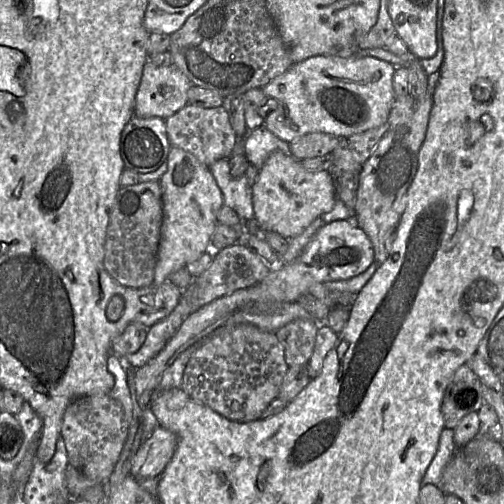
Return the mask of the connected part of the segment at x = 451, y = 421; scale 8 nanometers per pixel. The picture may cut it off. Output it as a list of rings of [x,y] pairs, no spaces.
[[[467,364],[460,366],[445,389],[441,410],[444,425],[454,430],[460,420],[483,404],[482,383]]]

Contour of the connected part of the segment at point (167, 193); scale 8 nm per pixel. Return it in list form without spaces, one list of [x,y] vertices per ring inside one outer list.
[[[171,146],[168,169],[160,179],[163,220],[153,284],[160,285],[173,272],[197,260],[211,250],[211,238],[218,223],[217,213],[223,205],[223,195],[210,168],[191,153]]]

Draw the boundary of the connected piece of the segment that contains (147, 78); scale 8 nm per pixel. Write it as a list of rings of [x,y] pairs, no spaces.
[[[147,61],[135,98],[134,115],[140,118],[160,117],[168,119],[188,104],[188,91],[193,84],[175,65],[156,66]]]

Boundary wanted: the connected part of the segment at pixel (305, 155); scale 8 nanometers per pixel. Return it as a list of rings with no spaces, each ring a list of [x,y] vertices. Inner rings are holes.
[[[314,132],[297,138],[289,147],[292,156],[301,161],[331,153],[338,146],[339,140],[332,134]]]

